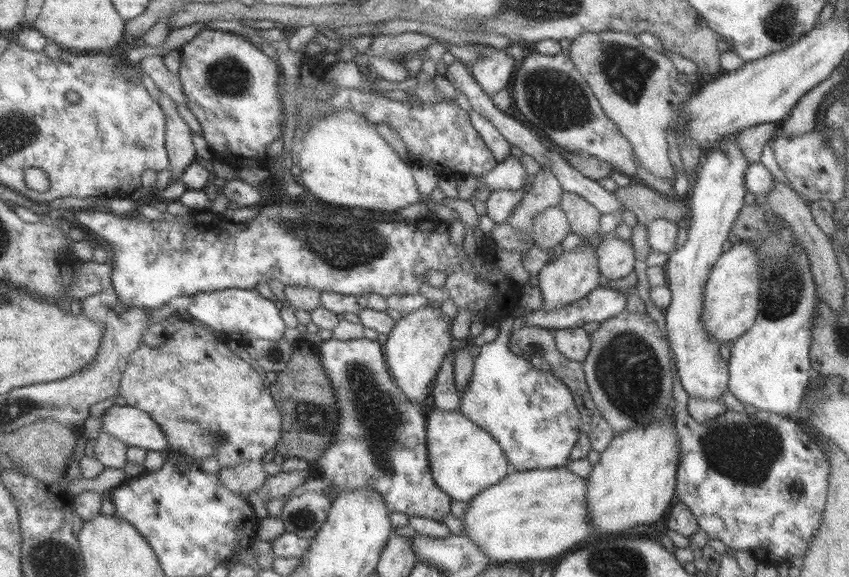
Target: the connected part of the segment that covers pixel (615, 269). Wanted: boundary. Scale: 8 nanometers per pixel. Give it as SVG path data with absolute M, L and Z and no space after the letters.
M615 234L601 236L597 246L597 269L605 280L617 280L634 269L634 250Z

